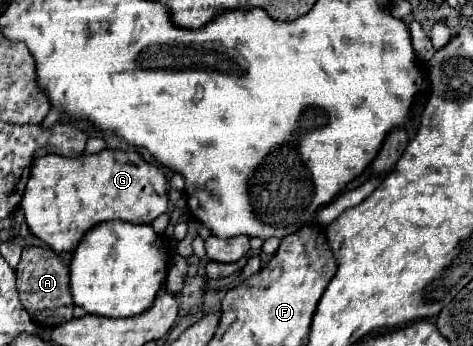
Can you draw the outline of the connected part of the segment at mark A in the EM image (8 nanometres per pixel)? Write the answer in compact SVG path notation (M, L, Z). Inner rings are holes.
M24 247L22 259L16 267L16 287L20 293L22 307L30 313L36 325L54 329L72 319L74 301L68 289L68 269L66 261L56 255L50 247Z

